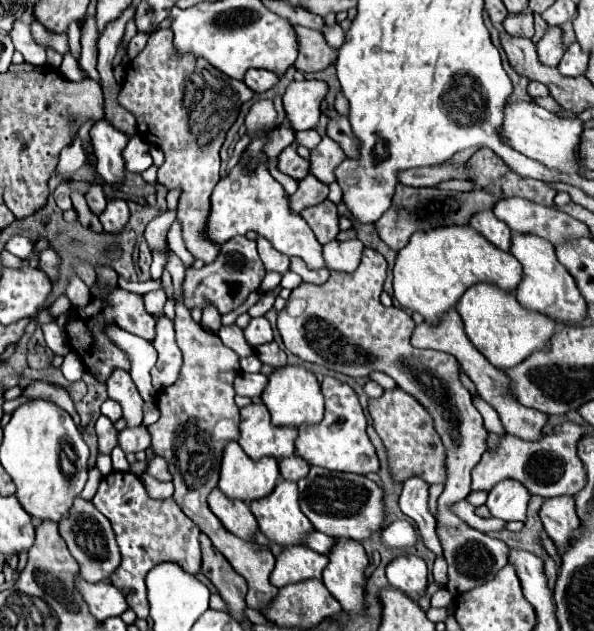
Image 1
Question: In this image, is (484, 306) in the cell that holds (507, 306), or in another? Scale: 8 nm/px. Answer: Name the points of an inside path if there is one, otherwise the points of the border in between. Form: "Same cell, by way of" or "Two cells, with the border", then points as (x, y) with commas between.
Same cell, by way of (507, 305)

